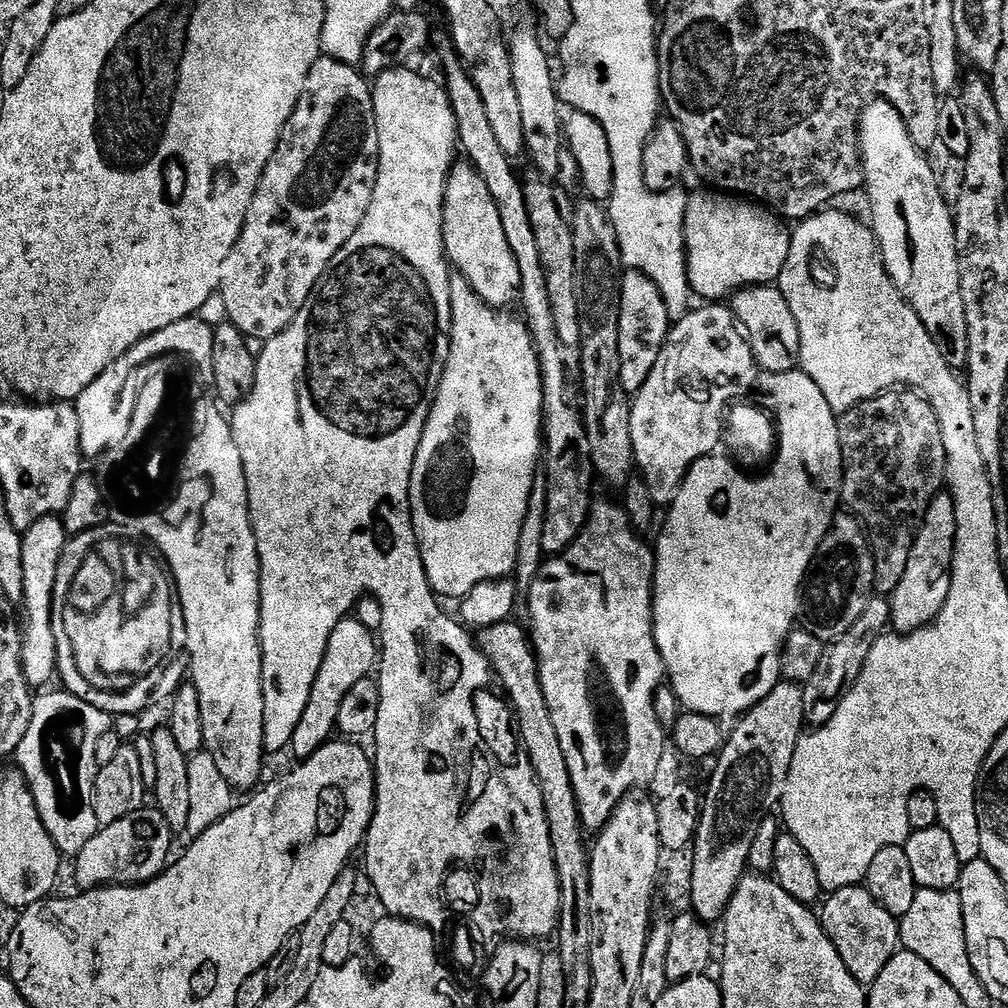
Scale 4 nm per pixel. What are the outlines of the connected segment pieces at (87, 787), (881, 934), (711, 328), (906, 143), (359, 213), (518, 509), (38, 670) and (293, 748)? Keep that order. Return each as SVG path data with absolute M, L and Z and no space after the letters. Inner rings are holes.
M46 693L33 699L31 725L26 730L26 738L22 738L16 747L14 760L28 779L38 814L50 838L61 853L75 854L102 827L96 813L98 767L95 750L98 738L114 728L114 716L113 713L90 706L84 701L83 695Z
M864 886L843 888L827 899L823 901L824 909L818 912L824 933L834 942L842 962L846 962L846 970L850 970L860 984L871 986L878 974L886 970L886 962L890 962L901 947L899 919L883 908Z
M708 302L700 307L704 308L693 307L671 325L662 354L658 354L658 362L654 362L654 370L650 370L650 378L646 378L642 390L635 393L631 401L630 438L636 455L635 467L657 506L671 505L694 462L713 455L721 447L719 444L726 432L726 409L733 399L728 388L738 387L743 376L758 372L752 348L738 327L731 307L720 302Z
M877 99L872 104L866 105L864 112L860 116L859 125L859 146L864 165L864 182L868 200L872 203L872 220L870 227L876 233L876 243L880 246L880 255L884 258L884 268L890 274L894 286L899 290L900 295L907 300L908 304L922 318L922 326L930 330L930 334L936 339L937 344L944 349L946 362L953 370L964 370L968 366L968 323L966 322L966 302L962 298L962 286L960 285L960 251L956 249L956 221L953 209L948 201L940 193L941 181L928 164L928 157L920 150L908 132L908 126L903 121L903 116L896 107L887 99Z
M321 55L319 60L314 62L310 74L306 78L306 86L302 90L302 98L290 114L290 118L284 127L284 133L280 136L278 146L258 182L258 190L250 202L250 210L246 214L246 222L242 226L242 234L230 250L230 258L222 262L222 278L220 279L220 291L218 295L226 298L226 308L231 324L238 326L242 334L256 342L263 342L282 334L292 326L294 318L306 306L306 302L312 299L312 292L316 289L316 283L324 277L328 267L332 265L334 254L354 238L358 226L362 226L362 218L366 218L366 210L370 210L374 198L374 186L378 178L378 166L380 165L380 147L378 146L378 126L374 118L374 102L372 101L372 90L369 81L353 65L344 64L341 60L335 60L333 56Z
M463 276L453 277L452 345L448 348L444 373L438 376L432 412L414 458L410 482L412 525L420 557L432 591L440 598L463 598L482 582L513 575L518 534L542 460L544 423L542 378L538 374L536 348L528 334L527 323L483 304Z
M47 516L34 526L22 533L22 574L24 575L24 603L22 605L22 659L24 661L24 676L33 689L40 690L43 684L52 680L52 675L58 672L58 655L56 656L56 640L58 644L58 628L52 625L54 617L54 601L56 598L56 579L60 577L60 560L64 557L64 550L70 543L70 537L64 530L63 519Z
M355 618L342 619L338 626L334 626L334 634L330 634L326 646L322 670L318 670L318 678L310 694L310 702L306 702L306 710L302 710L302 722L298 722L294 730L290 745L290 752L294 755L300 756L299 758L313 756L323 744L333 739L337 731L338 710L342 710L342 698L350 694L354 682L369 679L371 672L368 671L376 664L375 638L374 632Z

